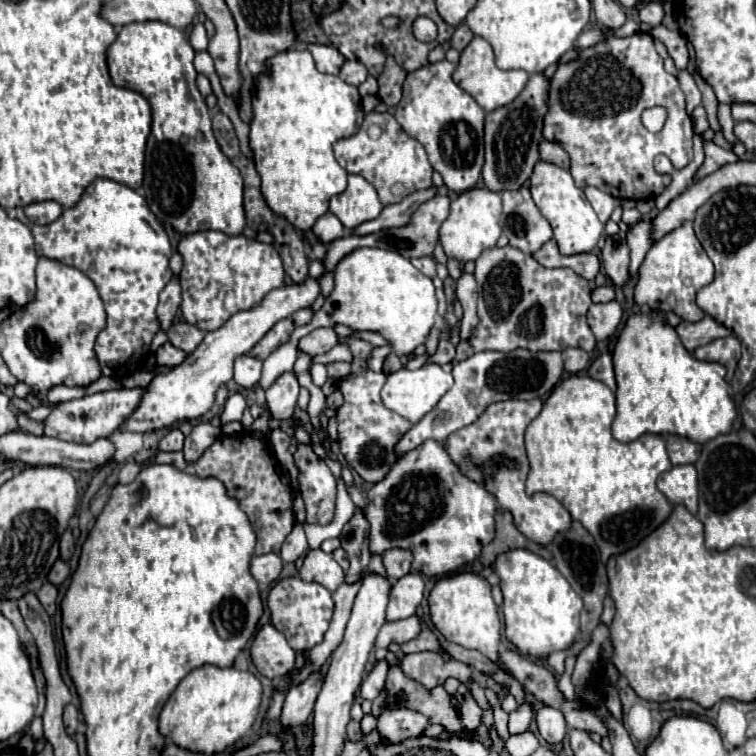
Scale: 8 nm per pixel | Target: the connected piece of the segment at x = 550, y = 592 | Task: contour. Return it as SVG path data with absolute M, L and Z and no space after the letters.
M513 549L497 557L495 573L501 579L499 585L503 591L505 635L521 655L545 661L551 653L573 645L579 633L583 601L557 567L527 549Z

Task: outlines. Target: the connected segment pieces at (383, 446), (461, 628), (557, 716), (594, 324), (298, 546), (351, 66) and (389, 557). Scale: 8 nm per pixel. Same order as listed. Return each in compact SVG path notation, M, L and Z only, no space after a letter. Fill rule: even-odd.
M367 369L359 377L345 377L339 381L337 389L343 393L345 403L337 409L337 423L339 423L339 447L341 453L351 469L355 469L367 483L381 481L387 469L397 461L393 453L395 441L399 441L399 433L411 429L411 423L399 417L397 413L389 411L381 403L381 387L385 385L387 375L375 373Z
M469 571L439 579L429 595L429 613L433 625L447 641L453 641L465 649L475 649L493 663L499 661L499 645L501 645L499 609L491 597L491 587L485 579Z
M541 707L537 711L537 727L539 727L539 735L549 743L549 745L559 745L563 743L565 735L567 735L567 721L563 711L555 709L555 707Z
M617 301L599 303L599 305L589 307L587 321L589 321L589 327L595 333L597 341L603 341L617 331L617 325L621 323L621 315L623 315L623 309Z
M295 523L291 535L287 537L287 541L283 543L281 547L281 559L285 563L293 563L297 561L301 555L305 555L309 551L309 545L307 545L307 535L305 535L305 529L301 523Z
M345 61L339 77L349 85L361 85L367 79L367 67L361 61Z
M391 549L383 555L383 565L387 569L387 575L391 581L397 581L411 573L411 553L403 549Z

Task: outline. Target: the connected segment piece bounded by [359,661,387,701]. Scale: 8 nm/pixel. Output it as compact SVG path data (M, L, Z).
M379 661L373 667L373 671L367 675L367 679L363 681L361 691L359 691L361 697L373 701L379 695L379 691L383 689L383 685L385 685L385 677L387 677L387 661Z

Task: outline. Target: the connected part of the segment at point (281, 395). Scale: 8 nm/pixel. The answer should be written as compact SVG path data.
M287 371L267 389L267 407L275 419L289 419L297 407L299 383L295 371Z

